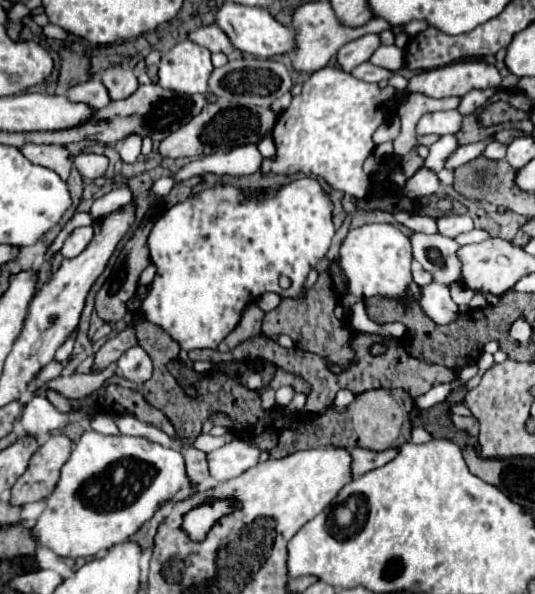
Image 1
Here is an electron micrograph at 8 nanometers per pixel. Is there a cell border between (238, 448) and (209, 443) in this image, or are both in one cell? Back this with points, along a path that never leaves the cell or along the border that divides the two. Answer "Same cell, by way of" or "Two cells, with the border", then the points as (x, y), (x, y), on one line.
Two cells, with the border (208, 454), (211, 451), (214, 451), (215, 449), (222, 447), (223, 445), (225, 445), (225, 443), (231, 442), (234, 439), (235, 435)

